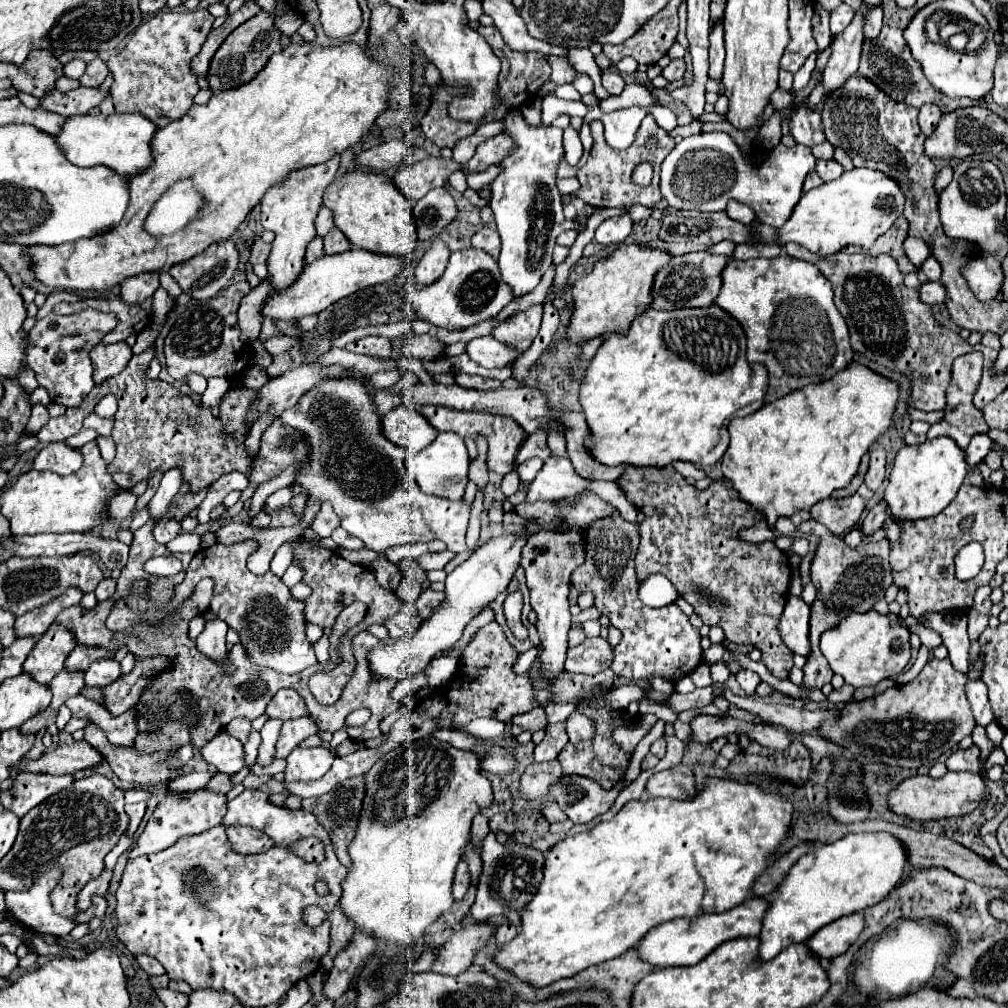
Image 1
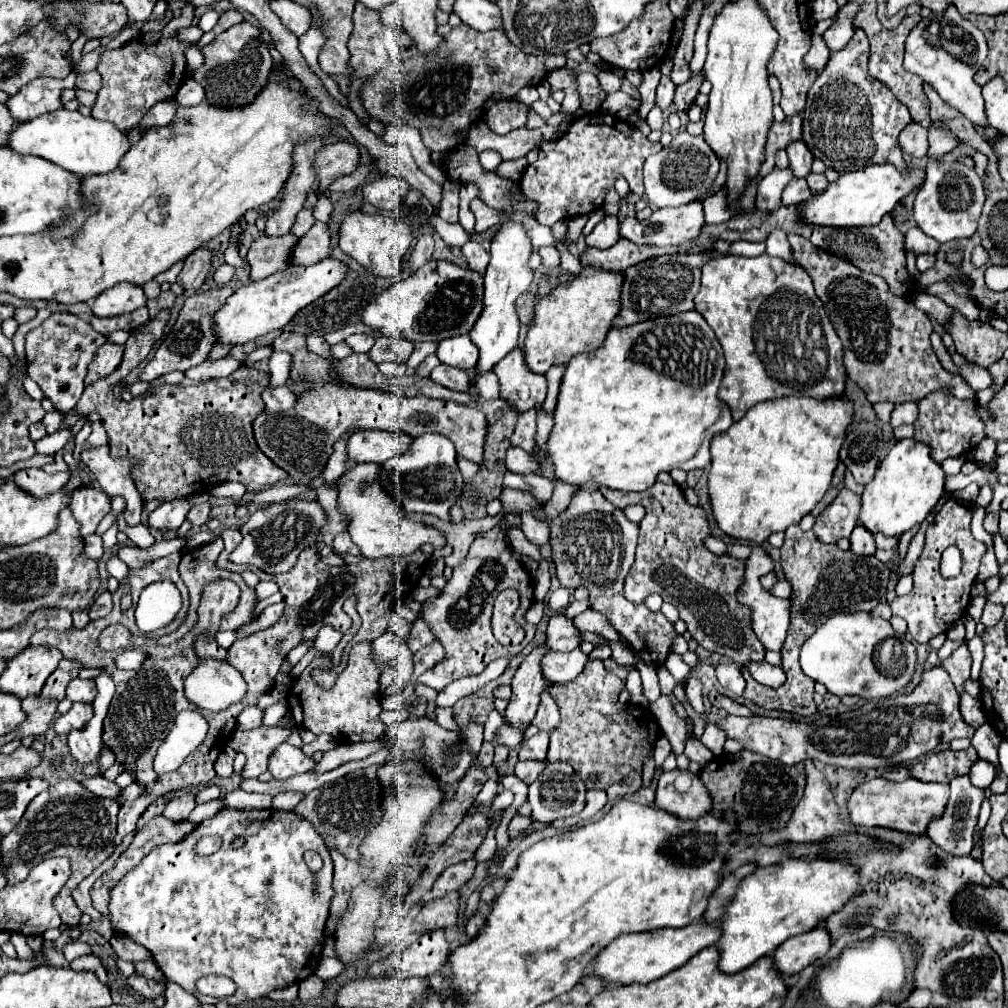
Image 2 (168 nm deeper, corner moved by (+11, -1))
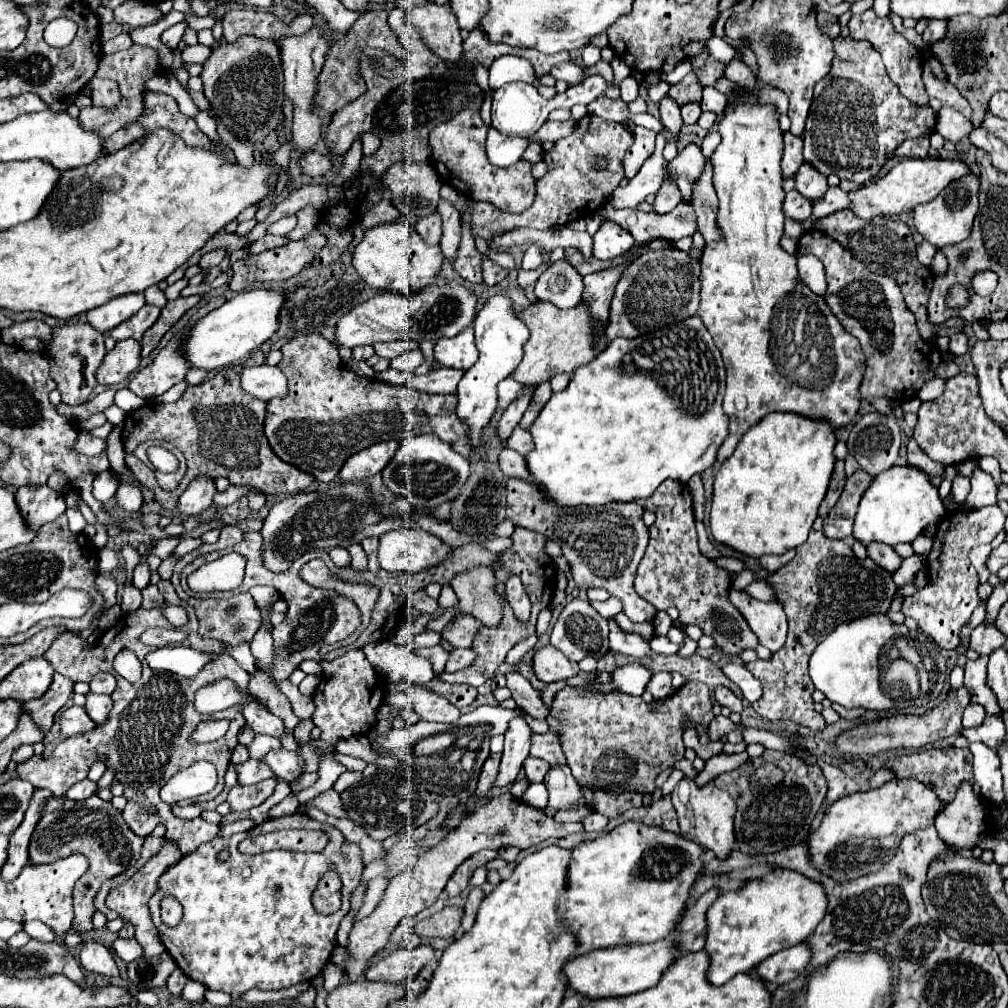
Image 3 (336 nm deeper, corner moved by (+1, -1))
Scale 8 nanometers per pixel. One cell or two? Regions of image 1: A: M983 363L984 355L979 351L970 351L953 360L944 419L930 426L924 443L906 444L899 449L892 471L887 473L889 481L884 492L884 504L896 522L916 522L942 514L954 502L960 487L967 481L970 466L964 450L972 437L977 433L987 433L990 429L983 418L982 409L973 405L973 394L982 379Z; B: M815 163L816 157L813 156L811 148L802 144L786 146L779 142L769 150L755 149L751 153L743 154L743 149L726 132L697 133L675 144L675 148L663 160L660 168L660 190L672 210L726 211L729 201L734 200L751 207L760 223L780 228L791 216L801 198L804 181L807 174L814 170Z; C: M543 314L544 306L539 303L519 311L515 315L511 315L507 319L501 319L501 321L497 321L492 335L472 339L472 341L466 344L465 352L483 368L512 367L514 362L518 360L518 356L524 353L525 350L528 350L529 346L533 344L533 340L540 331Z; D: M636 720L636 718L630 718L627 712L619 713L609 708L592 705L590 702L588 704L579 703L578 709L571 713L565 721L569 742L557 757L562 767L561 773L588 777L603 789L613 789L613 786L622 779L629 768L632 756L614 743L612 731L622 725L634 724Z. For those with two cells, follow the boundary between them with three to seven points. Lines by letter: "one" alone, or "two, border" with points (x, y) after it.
A: two, border (926, 440), (946, 435), (964, 449)
B: one
C: two, border (491, 336), (512, 345), (520, 354)
D: two, border (575, 710), (587, 716), (594, 723), (595, 731), (587, 740), (577, 743), (569, 742)

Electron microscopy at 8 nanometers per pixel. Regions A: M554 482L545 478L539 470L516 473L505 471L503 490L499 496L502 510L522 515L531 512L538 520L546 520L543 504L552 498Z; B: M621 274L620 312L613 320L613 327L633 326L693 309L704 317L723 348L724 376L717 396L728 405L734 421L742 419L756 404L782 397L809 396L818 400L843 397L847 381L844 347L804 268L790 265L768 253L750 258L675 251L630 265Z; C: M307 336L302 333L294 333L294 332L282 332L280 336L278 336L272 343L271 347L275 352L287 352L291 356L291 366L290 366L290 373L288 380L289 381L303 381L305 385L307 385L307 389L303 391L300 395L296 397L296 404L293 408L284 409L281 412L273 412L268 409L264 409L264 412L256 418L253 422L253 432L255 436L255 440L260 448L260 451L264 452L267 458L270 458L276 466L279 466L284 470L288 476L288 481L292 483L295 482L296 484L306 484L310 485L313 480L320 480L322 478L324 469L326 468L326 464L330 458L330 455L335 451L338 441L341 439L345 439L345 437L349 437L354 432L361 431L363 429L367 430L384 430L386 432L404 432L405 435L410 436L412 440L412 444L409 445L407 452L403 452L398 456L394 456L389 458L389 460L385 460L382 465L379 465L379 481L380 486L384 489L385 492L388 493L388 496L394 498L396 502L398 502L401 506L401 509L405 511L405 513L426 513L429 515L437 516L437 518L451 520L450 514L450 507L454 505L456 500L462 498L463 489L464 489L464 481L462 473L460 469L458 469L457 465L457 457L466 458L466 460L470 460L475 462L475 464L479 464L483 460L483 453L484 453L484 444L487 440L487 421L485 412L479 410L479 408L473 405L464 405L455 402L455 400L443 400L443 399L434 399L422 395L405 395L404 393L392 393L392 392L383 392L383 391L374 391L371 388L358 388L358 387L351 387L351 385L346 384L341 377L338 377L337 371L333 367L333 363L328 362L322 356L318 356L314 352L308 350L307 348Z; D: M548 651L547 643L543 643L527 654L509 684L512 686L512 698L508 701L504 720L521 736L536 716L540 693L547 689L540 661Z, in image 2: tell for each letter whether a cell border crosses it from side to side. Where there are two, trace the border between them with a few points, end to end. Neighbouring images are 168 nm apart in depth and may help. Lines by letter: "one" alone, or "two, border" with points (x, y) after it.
A: two, border (503, 488), (511, 487), (529, 491), (543, 503)
B: two, border (712, 256), (700, 268), (700, 284), (693, 298), (695, 308)
C: two, border (413, 439), (426, 432), (442, 433), (453, 445), (457, 456)
D: one

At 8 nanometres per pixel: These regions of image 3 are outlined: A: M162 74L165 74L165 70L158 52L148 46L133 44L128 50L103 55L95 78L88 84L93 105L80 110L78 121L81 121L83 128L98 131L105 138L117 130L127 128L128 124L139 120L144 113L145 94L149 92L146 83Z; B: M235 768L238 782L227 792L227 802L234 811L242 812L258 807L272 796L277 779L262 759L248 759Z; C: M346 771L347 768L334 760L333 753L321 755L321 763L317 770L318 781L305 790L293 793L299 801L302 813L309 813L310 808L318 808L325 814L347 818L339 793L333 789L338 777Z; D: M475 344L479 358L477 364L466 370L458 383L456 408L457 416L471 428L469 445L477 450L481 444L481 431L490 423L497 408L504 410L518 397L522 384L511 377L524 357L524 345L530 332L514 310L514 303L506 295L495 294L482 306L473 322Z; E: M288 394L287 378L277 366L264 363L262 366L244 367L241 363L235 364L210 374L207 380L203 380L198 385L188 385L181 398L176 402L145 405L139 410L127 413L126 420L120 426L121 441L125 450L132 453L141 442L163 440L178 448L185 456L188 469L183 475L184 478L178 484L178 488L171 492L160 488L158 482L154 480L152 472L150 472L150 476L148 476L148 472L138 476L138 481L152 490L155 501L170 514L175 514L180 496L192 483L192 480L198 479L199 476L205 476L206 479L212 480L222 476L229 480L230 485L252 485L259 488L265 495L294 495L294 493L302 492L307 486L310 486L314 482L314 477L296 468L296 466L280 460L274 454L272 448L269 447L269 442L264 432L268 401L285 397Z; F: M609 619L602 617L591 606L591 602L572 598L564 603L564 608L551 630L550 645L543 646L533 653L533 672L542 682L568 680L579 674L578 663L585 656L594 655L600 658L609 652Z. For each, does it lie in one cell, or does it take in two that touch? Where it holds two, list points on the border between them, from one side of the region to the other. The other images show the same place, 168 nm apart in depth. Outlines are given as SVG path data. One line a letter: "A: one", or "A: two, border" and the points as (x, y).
A: two, border (95, 77), (111, 79), (116, 84), (119, 99), (111, 107), (92, 105)
B: two, border (274, 777), (267, 777), (255, 783), (237, 784)
C: two, border (332, 789), (325, 789), (311, 799), (299, 803)
D: two, border (510, 377), (504, 377), (496, 385), (497, 407)
E: two, border (243, 366), (240, 371), (241, 387), (266, 403)
F: two, border (550, 644), (568, 659), (578, 662)

